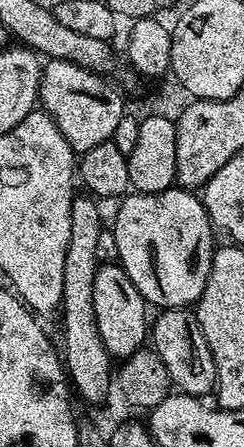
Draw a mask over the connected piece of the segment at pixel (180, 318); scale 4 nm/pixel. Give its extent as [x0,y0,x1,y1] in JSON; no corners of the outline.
[148,308,216,397]

